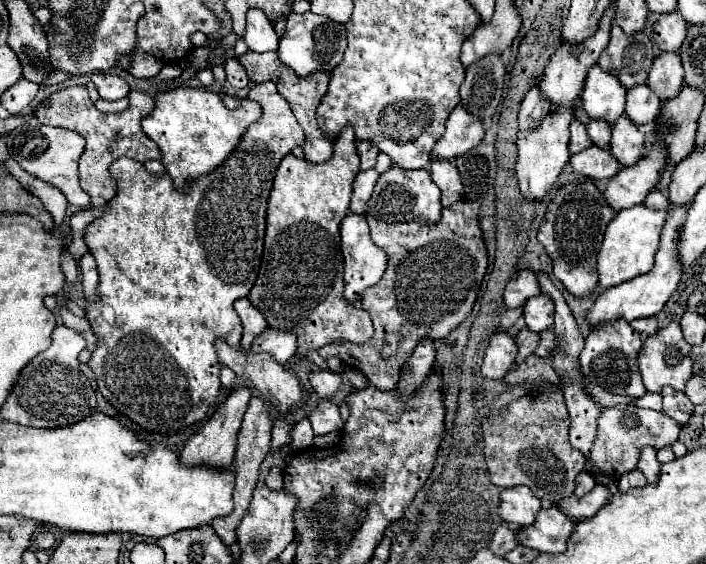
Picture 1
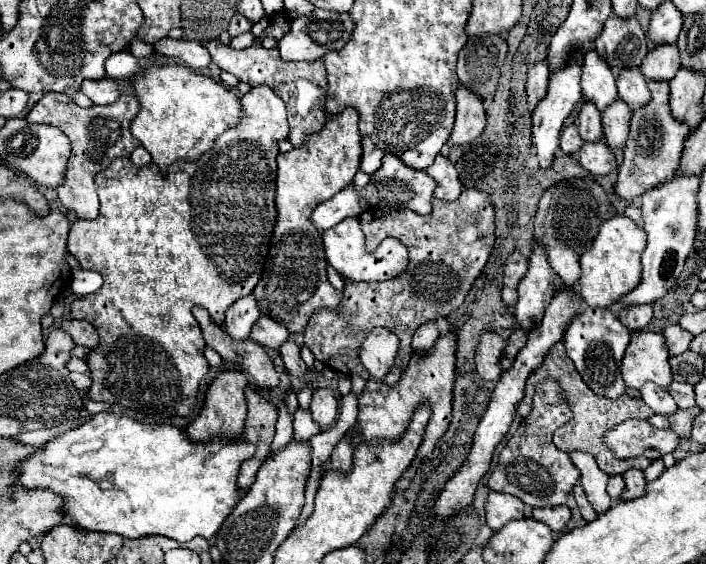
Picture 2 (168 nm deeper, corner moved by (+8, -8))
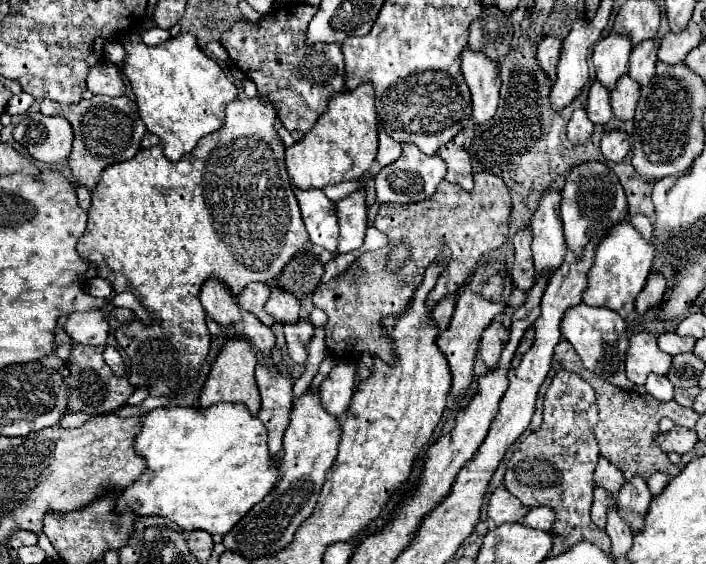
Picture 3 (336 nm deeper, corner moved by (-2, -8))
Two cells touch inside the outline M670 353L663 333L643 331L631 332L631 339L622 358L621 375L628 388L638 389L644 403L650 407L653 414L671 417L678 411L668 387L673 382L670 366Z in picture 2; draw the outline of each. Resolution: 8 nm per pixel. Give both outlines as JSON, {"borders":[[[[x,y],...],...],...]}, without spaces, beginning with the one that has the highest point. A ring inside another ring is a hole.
{"borders":[[[[647,329],[631,332],[620,368],[626,386],[640,390],[650,381],[668,390],[673,382],[670,357],[663,333]]],[[[646,382],[640,388],[641,398],[644,403],[650,407],[653,414],[671,417],[675,411],[678,411],[678,405],[674,402],[672,395],[668,390],[657,387],[655,383]]]]}

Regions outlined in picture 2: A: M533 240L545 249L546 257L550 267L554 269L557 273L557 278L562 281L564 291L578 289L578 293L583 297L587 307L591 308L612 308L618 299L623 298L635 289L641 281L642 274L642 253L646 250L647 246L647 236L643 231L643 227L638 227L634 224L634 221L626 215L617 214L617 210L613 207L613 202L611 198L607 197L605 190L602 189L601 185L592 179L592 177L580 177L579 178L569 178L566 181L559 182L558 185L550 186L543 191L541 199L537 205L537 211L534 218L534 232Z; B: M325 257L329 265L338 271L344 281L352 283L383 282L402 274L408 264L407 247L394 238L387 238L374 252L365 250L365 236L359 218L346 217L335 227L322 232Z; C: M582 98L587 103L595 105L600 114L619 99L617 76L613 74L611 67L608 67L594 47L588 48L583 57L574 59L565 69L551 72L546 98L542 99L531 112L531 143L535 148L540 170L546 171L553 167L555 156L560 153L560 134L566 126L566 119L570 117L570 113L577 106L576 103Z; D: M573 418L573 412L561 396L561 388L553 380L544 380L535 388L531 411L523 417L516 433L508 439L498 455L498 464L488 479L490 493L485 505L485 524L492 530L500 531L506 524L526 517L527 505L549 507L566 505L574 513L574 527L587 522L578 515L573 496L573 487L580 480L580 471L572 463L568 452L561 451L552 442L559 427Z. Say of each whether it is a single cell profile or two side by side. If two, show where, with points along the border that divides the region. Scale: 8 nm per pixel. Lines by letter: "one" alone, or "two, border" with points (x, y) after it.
A: two, border (617, 214), (608, 218), (598, 228), (591, 245), (579, 257), (578, 288)
B: one
C: two, border (581, 57), (579, 85), (583, 97)
D: two, border (490, 490), (514, 494), (526, 506)

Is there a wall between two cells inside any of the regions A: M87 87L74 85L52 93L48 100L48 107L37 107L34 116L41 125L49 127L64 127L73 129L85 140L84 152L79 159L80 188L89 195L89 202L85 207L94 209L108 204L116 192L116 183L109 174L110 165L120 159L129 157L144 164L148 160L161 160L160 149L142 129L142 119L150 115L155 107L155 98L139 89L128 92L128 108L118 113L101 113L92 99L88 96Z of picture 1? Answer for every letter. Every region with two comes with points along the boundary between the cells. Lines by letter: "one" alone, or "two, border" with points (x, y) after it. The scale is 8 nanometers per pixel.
A: one

